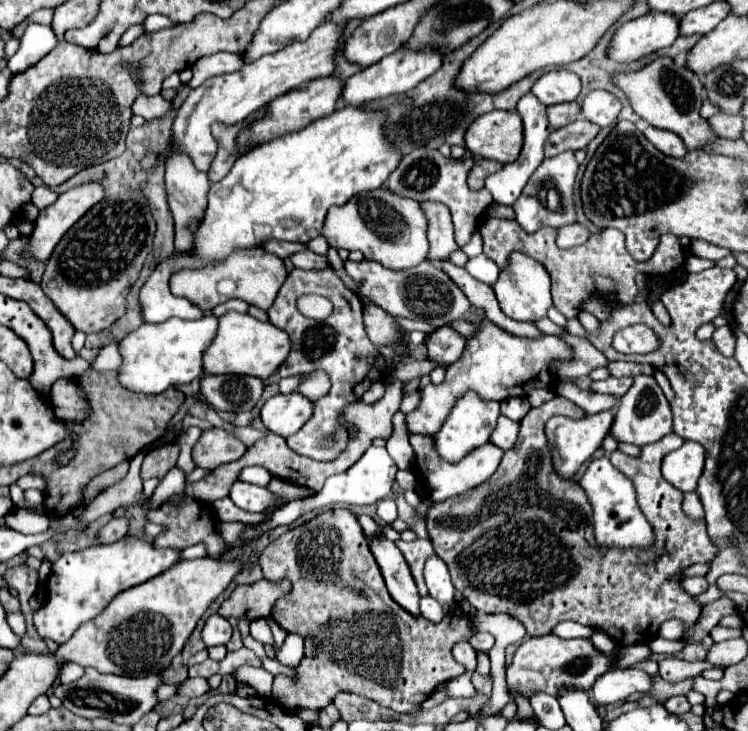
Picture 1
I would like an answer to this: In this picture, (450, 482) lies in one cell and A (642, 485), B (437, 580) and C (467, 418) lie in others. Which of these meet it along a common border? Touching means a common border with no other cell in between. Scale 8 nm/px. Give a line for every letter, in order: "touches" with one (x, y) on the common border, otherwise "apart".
A: touches (475, 486)
B: apart
C: touches (453, 462)

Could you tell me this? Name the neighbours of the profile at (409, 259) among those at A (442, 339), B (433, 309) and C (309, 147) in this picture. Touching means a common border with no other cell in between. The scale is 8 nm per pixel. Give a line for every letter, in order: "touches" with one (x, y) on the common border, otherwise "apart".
A: apart
B: touches (391, 268)
C: touches (345, 204)

